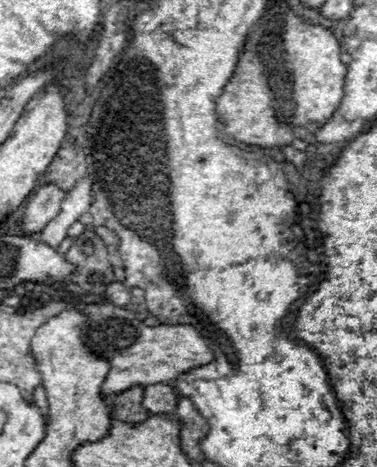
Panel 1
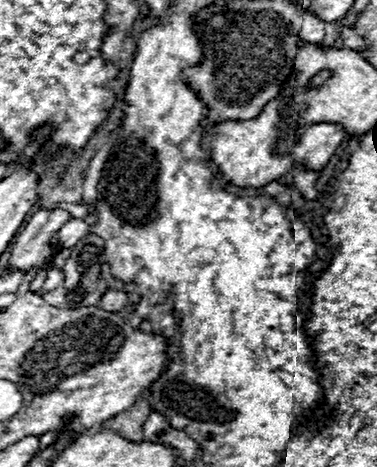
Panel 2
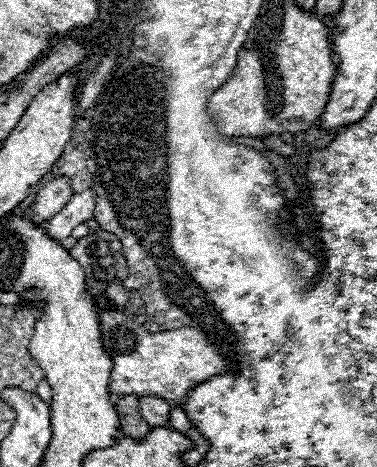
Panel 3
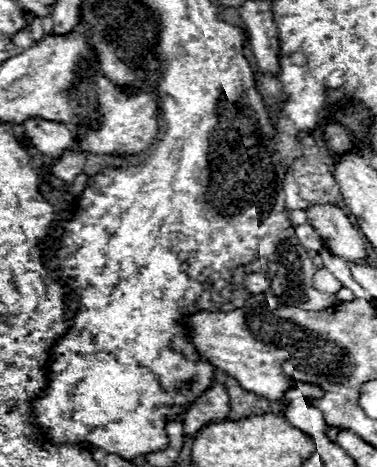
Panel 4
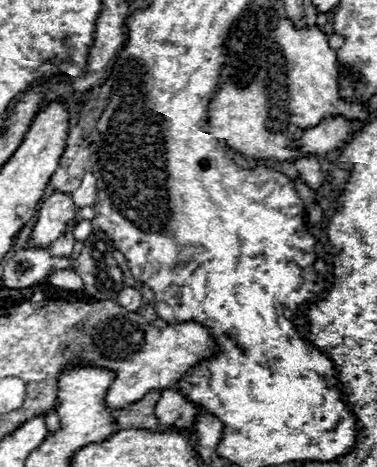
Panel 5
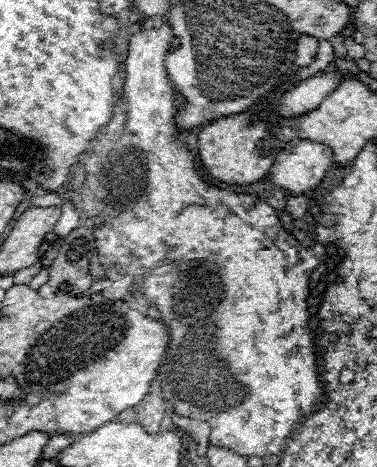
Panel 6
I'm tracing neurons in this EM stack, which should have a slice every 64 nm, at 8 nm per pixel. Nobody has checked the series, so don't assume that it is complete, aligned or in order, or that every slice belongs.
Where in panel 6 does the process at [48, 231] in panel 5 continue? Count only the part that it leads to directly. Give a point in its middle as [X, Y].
[33, 236]

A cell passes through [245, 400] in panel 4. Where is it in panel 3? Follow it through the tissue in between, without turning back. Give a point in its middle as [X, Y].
[133, 425]

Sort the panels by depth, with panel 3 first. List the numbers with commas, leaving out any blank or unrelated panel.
3, 1, 5, 4, 2, 6

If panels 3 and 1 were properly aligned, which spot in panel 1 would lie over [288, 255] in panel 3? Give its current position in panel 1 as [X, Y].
[292, 263]

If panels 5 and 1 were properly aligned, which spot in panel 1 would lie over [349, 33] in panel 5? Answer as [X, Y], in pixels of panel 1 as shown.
[363, 44]

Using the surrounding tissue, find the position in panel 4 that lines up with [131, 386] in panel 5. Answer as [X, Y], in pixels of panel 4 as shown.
[254, 372]

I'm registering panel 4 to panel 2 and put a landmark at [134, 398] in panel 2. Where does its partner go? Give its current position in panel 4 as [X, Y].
[238, 378]

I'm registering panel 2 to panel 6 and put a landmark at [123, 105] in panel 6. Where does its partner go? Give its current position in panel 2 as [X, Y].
[129, 110]

